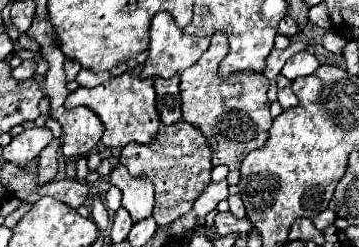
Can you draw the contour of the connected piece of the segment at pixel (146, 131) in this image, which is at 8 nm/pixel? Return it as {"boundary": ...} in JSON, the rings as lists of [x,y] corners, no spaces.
{"boundary":[[[126,71],[118,77],[108,79],[106,83],[86,89],[86,87],[78,87],[76,91],[72,91],[64,103],[66,109],[70,107],[78,107],[84,105],[88,109],[92,109],[102,125],[104,125],[104,137],[102,143],[106,147],[124,147],[128,143],[150,143],[152,135],[158,131],[160,127],[160,117],[156,111],[156,95],[154,95],[154,83],[152,79],[140,79],[136,71]]]}

